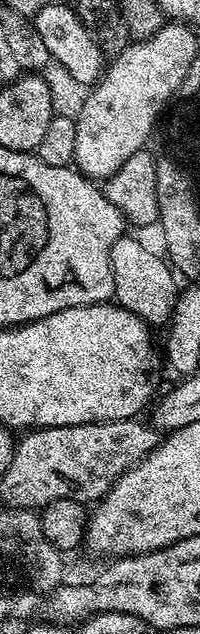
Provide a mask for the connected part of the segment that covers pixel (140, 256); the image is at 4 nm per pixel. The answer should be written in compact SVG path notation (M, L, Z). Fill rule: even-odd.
M123 234L114 243L110 255L114 279L114 300L119 306L127 308L151 326L169 325L180 291L180 284L174 281L175 269L162 256L161 258L148 245L141 244L130 234Z

